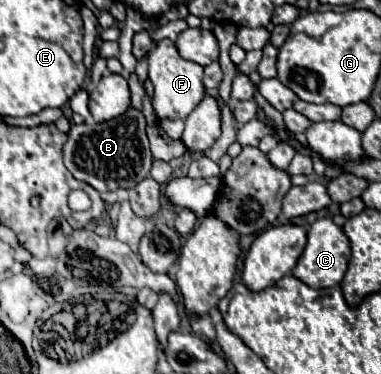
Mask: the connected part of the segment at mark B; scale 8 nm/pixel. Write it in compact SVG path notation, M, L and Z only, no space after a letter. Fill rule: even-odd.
M128 109L124 115L106 121L106 123L98 123L98 125L72 125L70 133L68 133L68 141L64 145L64 165L66 169L80 181L90 183L94 189L98 191L114 191L114 189L132 189L134 185L138 185L142 179L148 177L150 173L150 165L152 165L152 153L150 153L150 143L146 137L146 119L142 115L142 111L136 109Z

